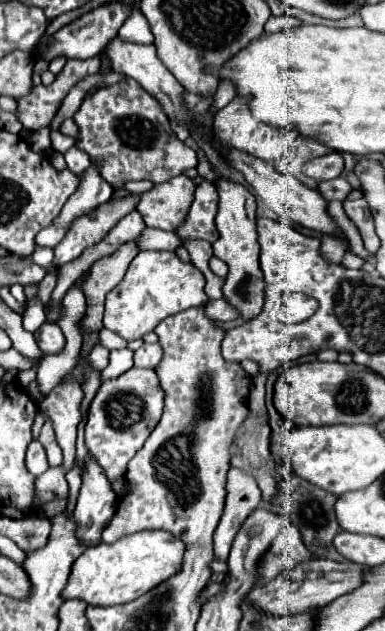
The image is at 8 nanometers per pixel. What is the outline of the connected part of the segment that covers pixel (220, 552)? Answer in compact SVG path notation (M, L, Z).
M240 468L228 470L226 492L228 494L226 494L224 514L214 532L214 554L222 560L228 558L238 528L250 516L250 512L260 506L260 498L262 498L256 480Z

